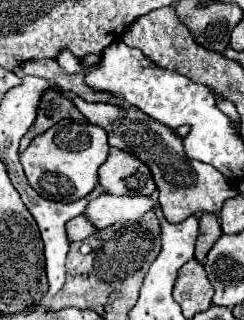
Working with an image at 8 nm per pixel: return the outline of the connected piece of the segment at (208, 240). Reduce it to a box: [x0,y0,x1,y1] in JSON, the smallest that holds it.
[195,214,221,262]

